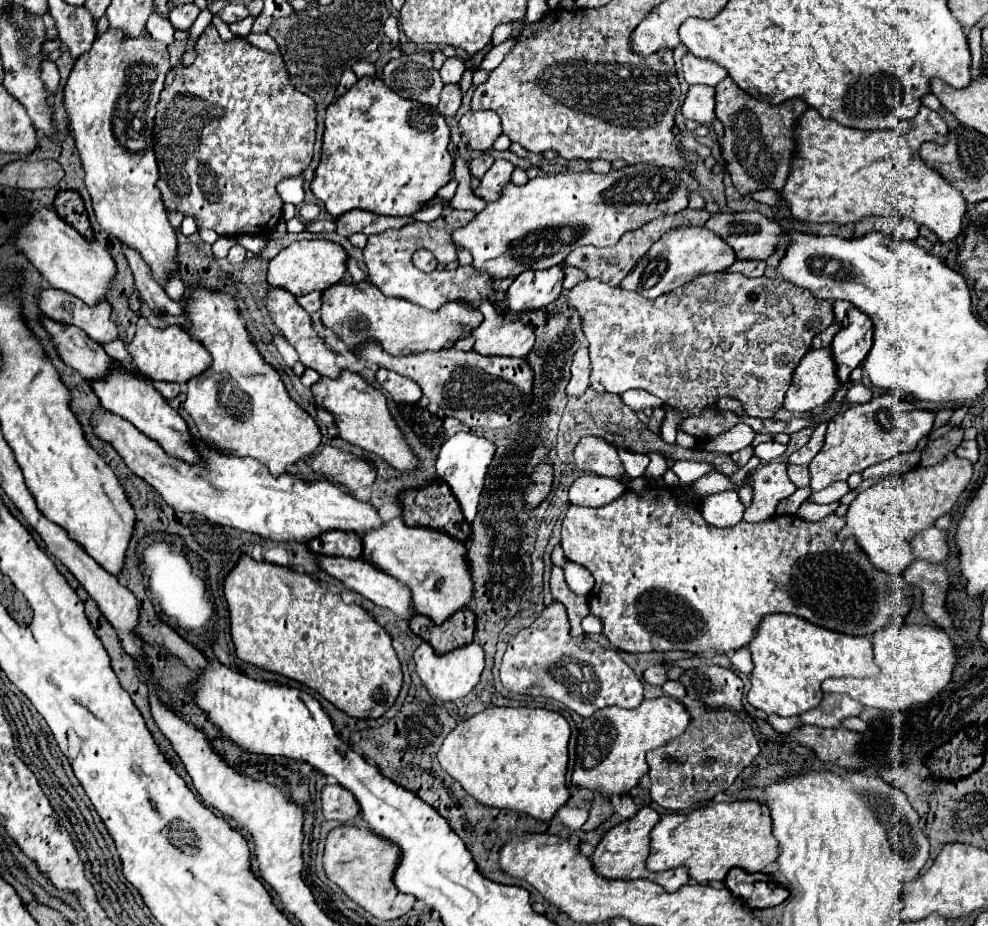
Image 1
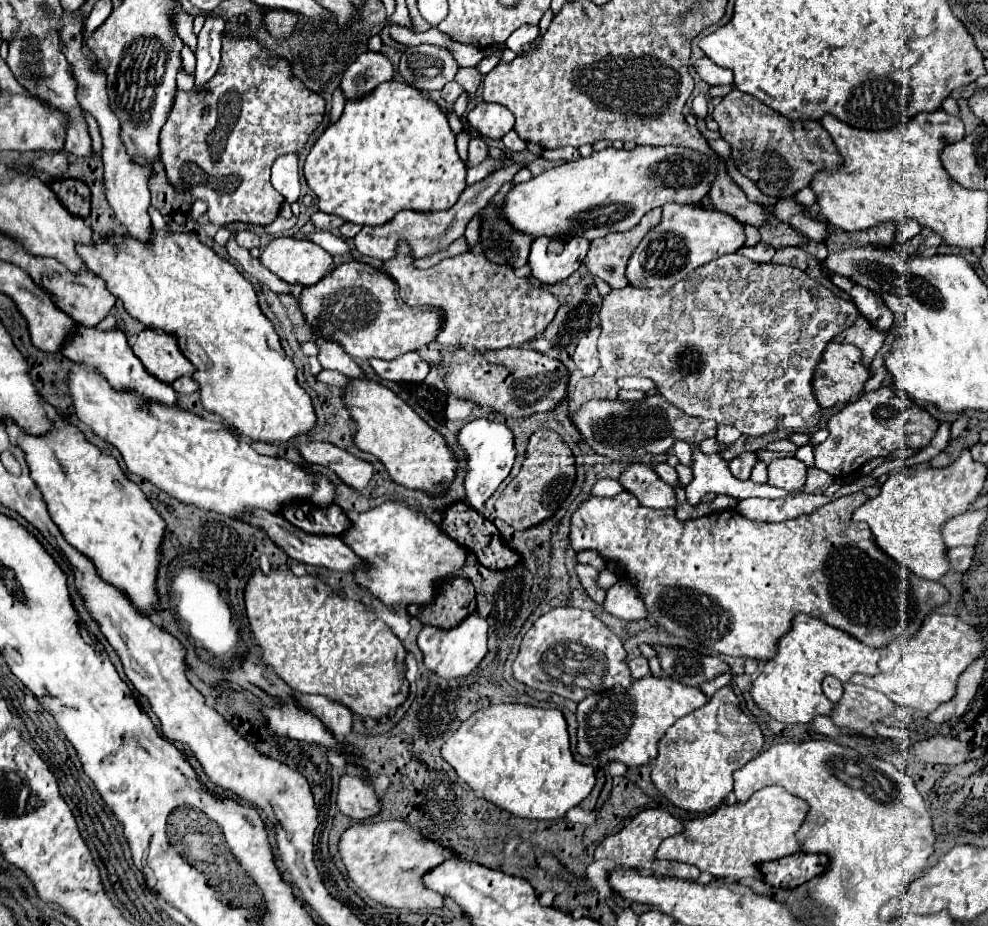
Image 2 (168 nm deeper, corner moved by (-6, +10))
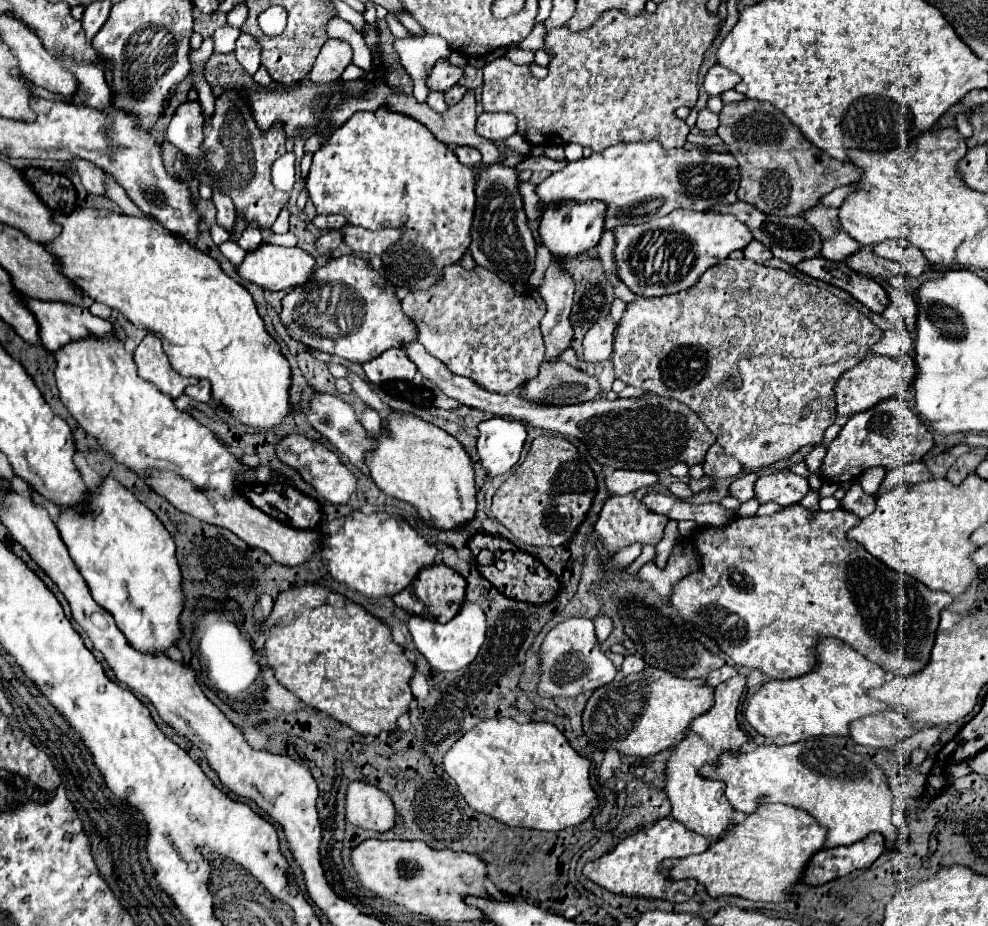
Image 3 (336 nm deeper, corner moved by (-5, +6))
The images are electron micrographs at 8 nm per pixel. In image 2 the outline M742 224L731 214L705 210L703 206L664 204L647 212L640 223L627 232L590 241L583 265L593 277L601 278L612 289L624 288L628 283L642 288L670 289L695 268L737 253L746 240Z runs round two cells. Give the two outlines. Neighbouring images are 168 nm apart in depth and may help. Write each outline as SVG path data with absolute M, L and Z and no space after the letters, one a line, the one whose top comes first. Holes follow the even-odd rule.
M677 203L664 204L662 207L662 219L655 228L650 229L642 241L639 241L638 247L635 247L632 257L628 261L625 272L629 284L642 288L663 288L670 289L679 280L683 280L689 272L695 268L704 266L712 260L716 260L728 254L737 253L739 248L744 246L746 236L743 223L739 222L735 216L725 214L725 212L715 210L705 210L703 206L683 205Z
M662 207L653 208L627 232L612 233L590 241L583 265L587 266L593 277L601 278L612 289L626 287L629 282L625 272L635 247L661 219Z

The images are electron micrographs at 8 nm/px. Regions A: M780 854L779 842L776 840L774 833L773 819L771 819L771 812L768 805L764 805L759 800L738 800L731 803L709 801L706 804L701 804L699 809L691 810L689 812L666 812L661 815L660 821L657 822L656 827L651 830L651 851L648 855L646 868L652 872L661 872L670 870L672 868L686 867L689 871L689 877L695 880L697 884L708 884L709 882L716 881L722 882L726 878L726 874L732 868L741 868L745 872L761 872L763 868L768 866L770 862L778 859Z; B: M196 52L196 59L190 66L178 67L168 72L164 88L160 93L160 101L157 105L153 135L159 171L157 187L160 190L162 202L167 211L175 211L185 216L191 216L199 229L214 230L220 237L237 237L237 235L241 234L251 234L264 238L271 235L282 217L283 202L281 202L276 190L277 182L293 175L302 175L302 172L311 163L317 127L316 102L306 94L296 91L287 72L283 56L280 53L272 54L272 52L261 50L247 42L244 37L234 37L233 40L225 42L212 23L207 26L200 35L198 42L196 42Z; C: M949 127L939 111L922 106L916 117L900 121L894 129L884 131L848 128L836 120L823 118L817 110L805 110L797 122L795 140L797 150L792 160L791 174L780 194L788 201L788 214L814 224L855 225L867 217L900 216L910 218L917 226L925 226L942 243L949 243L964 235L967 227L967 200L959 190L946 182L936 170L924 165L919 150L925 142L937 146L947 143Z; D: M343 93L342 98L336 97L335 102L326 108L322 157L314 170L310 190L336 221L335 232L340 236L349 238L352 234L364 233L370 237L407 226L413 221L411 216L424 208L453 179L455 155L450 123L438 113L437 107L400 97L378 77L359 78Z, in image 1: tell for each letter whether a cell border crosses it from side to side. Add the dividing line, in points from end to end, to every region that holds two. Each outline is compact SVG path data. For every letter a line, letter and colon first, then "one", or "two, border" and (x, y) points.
A: one
B: one
C: one
D: two, border (410, 217), (408, 215), (382, 216), (363, 209), (354, 209), (344, 213), (336, 221)

